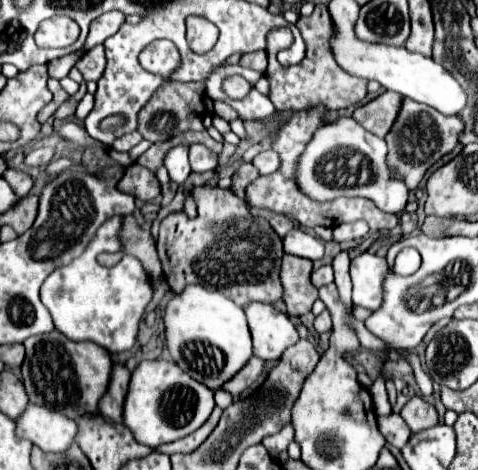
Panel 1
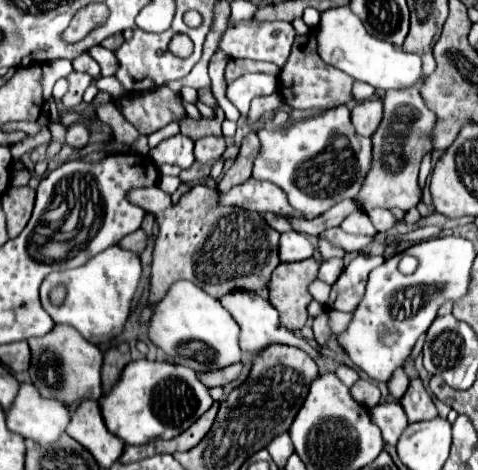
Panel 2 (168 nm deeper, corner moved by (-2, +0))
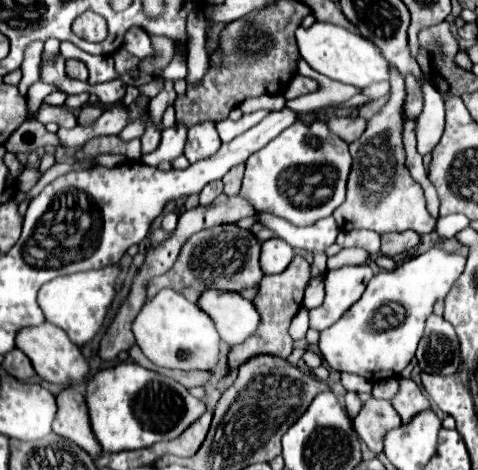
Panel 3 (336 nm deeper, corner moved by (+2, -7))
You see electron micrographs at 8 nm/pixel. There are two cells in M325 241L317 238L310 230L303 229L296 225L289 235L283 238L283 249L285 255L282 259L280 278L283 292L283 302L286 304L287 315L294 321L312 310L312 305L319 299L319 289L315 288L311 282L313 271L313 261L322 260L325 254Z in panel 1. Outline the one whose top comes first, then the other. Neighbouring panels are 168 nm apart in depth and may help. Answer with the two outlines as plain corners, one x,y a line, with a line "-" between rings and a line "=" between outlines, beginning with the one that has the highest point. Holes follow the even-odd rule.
296,225
289,235
283,238
285,253
300,256
310,261
322,260
325,254
325,241
317,238
310,230
=
285,253
282,259
280,278
283,292
283,302
286,304
287,315
294,321
312,310
312,305
319,299
319,289
315,288
311,282
311,273
313,271
313,261

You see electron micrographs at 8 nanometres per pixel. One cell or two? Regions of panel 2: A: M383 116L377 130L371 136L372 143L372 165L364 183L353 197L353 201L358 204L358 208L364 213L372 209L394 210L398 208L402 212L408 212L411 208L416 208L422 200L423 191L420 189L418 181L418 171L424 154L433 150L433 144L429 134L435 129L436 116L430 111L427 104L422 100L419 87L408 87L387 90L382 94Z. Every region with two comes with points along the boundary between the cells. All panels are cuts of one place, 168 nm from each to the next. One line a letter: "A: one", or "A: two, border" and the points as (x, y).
A: one

